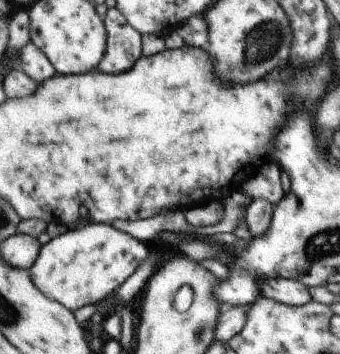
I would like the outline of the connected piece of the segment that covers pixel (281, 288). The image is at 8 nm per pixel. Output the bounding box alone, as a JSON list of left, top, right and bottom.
[261,278,312,306]

